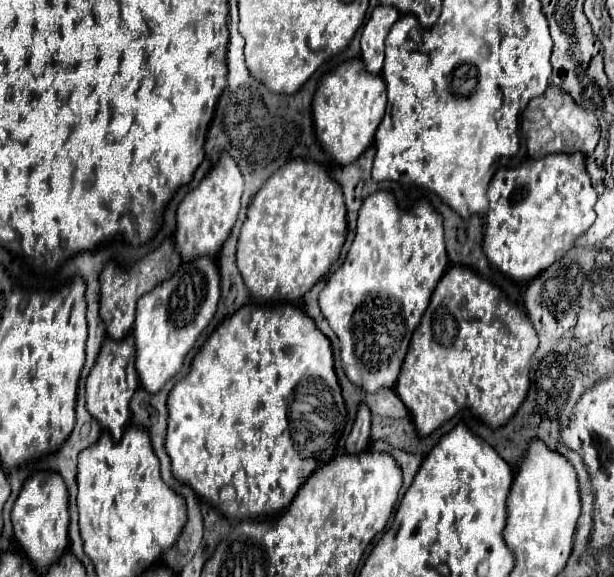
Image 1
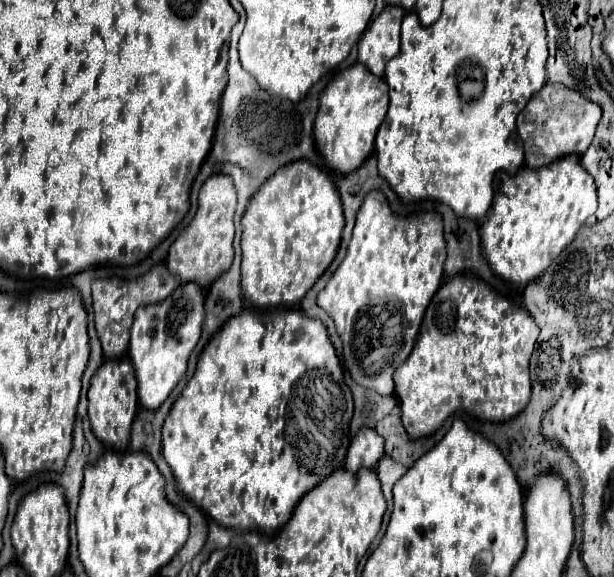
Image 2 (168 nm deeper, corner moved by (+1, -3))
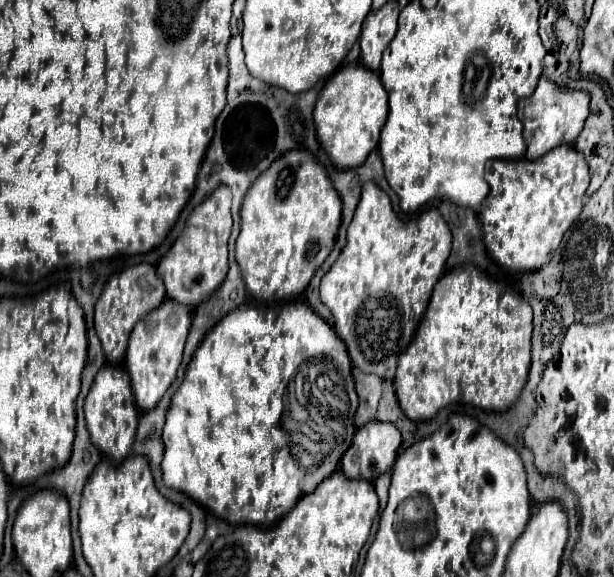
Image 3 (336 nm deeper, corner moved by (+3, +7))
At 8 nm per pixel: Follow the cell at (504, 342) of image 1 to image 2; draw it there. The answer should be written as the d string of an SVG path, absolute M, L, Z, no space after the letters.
M456 275L448 279L440 291L432 297L426 309L420 335L410 357L396 369L396 397L400 401L402 425L412 439L434 433L444 419L454 411L470 411L484 421L510 421L530 401L530 371L528 361L532 357L538 325L520 305L510 303L506 297L492 291L482 279L470 275Z

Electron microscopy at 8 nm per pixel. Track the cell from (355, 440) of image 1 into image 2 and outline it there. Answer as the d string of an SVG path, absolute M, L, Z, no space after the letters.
M360 429L352 439L346 455L346 469L356 473L358 469L376 469L384 457L384 439L374 429Z

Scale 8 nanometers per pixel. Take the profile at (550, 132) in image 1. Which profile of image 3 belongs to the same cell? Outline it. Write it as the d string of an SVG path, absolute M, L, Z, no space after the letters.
M540 77L534 93L526 99L518 101L518 117L524 125L524 141L526 141L526 159L534 161L562 143L574 143L580 135L584 121L590 113L590 93L576 91L568 87L560 87L548 77Z

